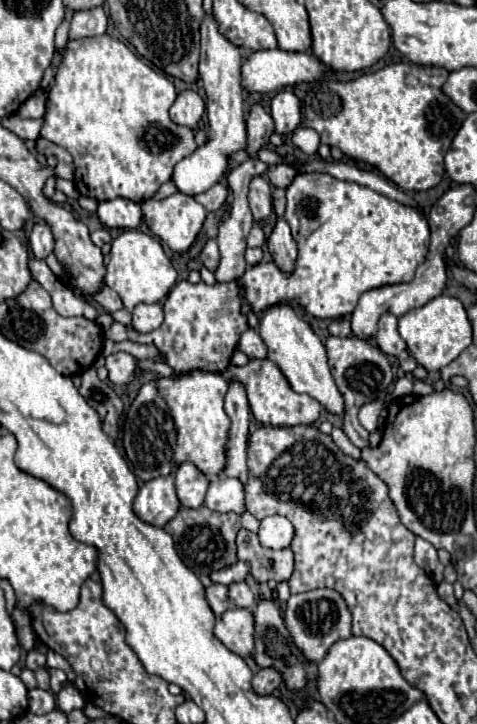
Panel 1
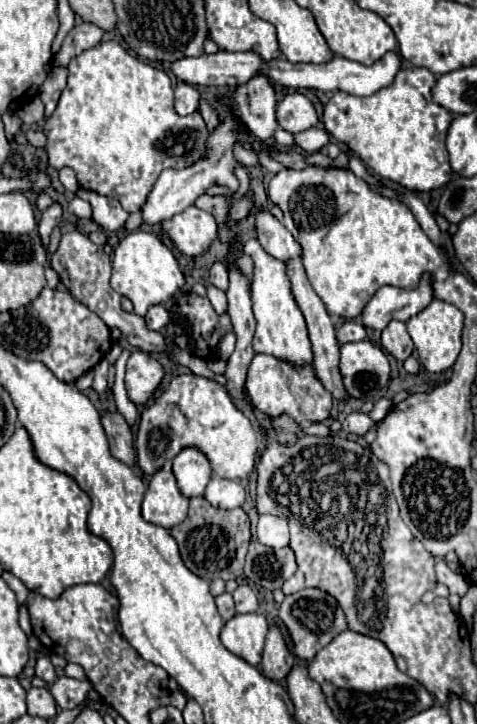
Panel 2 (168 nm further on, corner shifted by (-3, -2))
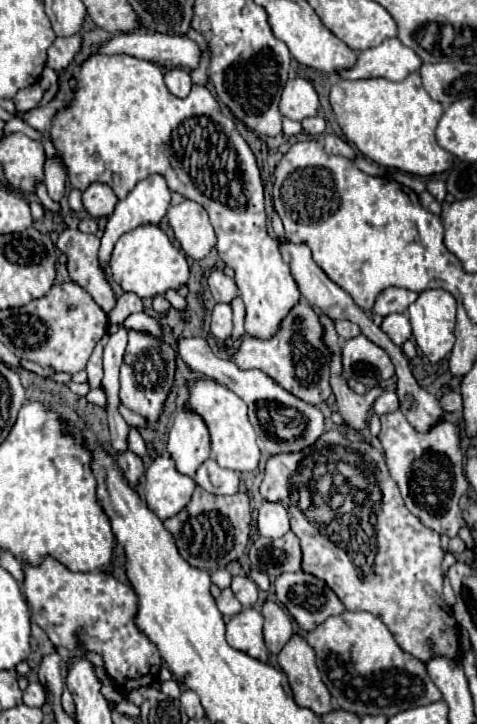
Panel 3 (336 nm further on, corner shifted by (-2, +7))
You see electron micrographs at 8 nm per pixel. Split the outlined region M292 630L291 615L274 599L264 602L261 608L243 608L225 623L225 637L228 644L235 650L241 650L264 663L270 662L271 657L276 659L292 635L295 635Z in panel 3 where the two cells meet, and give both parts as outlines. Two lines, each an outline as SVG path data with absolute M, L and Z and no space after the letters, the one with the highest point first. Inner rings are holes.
M274 599L264 602L260 611L264 616L263 640L270 657L276 659L292 635L295 635L292 632L291 615Z
M243 608L226 620L225 637L228 644L260 662L270 662L271 657L263 640L263 623L260 608Z

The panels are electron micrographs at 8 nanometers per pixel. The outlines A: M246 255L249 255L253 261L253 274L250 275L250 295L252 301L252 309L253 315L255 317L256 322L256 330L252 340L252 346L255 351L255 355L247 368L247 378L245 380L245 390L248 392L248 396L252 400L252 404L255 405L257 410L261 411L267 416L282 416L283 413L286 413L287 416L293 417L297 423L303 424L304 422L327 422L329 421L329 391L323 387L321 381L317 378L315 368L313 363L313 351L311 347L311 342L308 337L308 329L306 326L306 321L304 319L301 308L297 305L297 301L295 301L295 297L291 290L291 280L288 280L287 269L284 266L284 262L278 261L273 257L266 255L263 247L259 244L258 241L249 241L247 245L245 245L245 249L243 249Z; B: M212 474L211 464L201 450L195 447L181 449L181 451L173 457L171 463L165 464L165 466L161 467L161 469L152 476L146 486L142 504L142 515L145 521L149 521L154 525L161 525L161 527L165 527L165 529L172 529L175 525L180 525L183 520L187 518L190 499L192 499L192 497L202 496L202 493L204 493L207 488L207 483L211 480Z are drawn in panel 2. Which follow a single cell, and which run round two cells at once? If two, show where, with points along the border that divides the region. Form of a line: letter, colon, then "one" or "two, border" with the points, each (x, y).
A: two, border (255, 354), (263, 352), (297, 365), (311, 364)
B: two, border (171, 463), (176, 485), (180, 492), (189, 500)

